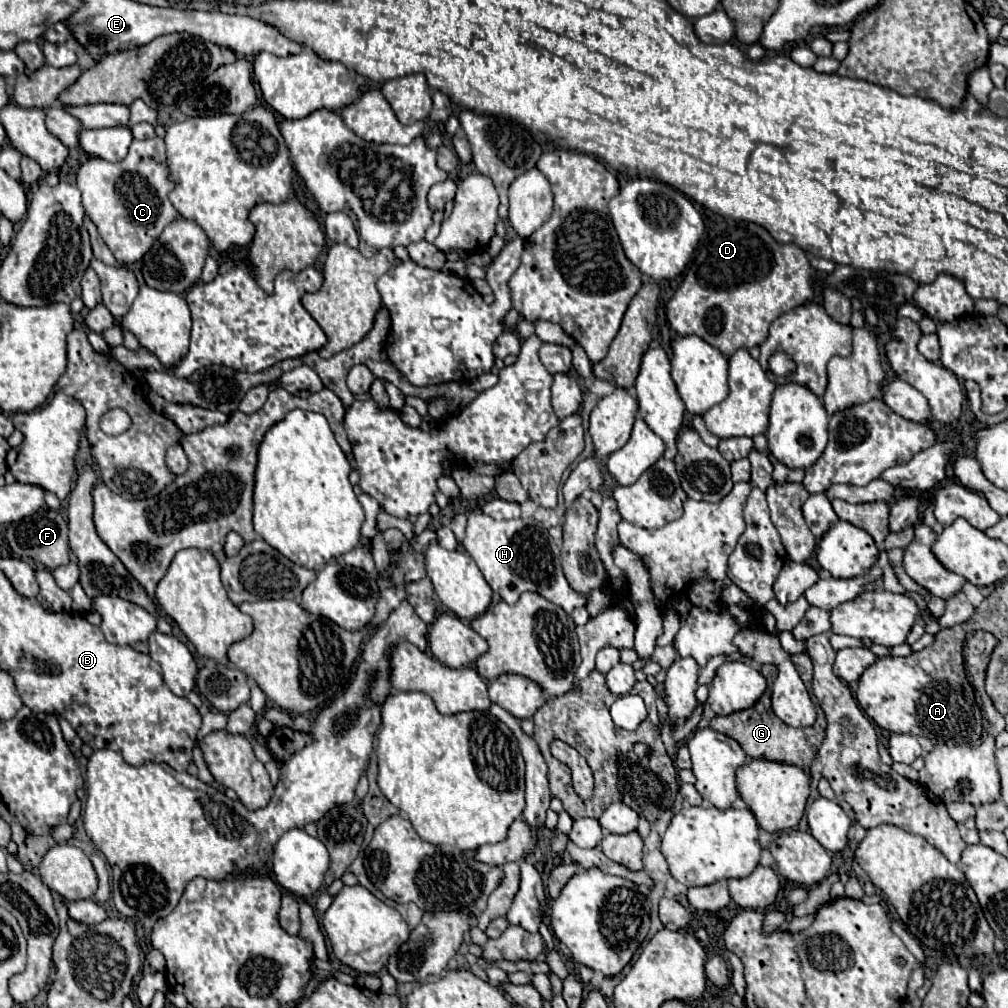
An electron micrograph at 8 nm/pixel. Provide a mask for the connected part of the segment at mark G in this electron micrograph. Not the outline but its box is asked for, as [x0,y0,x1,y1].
[710,665,826,769]

